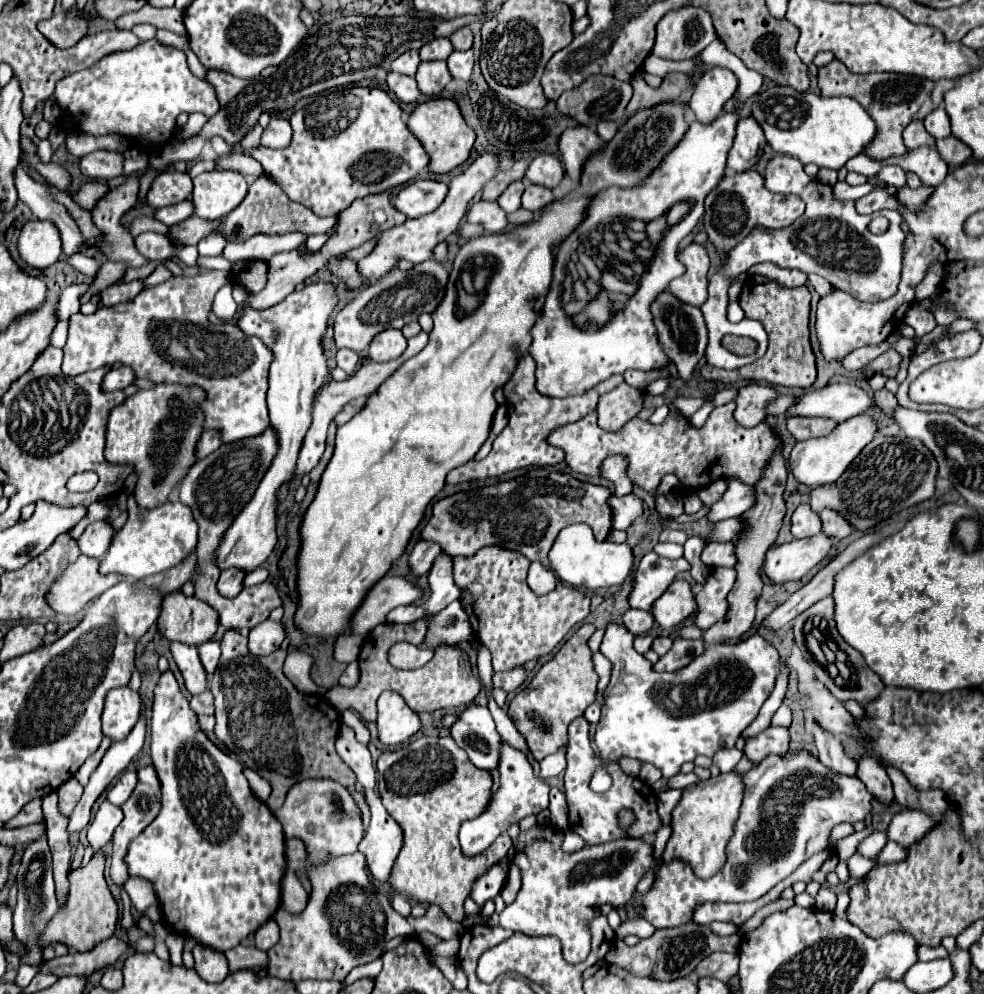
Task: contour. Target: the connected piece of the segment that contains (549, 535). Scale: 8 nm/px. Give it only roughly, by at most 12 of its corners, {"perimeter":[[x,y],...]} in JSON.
{"perimeter":[[530,469],[432,505],[448,555],[498,545],[548,567],[566,525],[612,529],[602,485]]}

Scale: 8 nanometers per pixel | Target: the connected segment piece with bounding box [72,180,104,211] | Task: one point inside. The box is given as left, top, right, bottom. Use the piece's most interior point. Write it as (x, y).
(87, 196)

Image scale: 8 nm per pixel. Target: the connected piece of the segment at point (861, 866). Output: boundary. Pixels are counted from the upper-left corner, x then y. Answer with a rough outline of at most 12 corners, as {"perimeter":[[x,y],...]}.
{"perimeter":[[860,853],[850,857],[852,879],[862,879],[878,867],[874,859]]}

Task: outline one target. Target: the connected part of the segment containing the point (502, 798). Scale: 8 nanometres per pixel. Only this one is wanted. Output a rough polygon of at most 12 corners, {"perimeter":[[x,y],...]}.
{"perimeter":[[502,745],[500,789],[460,827],[478,855],[510,823],[548,809],[546,783],[526,755]]}

